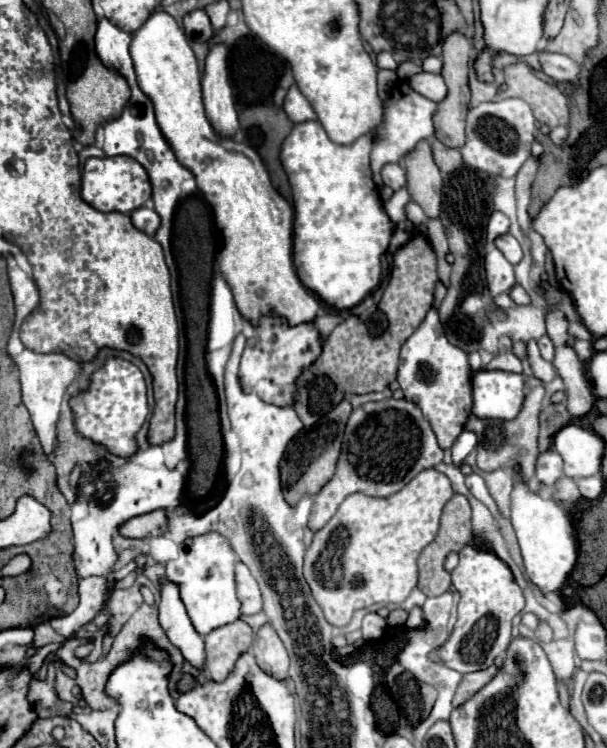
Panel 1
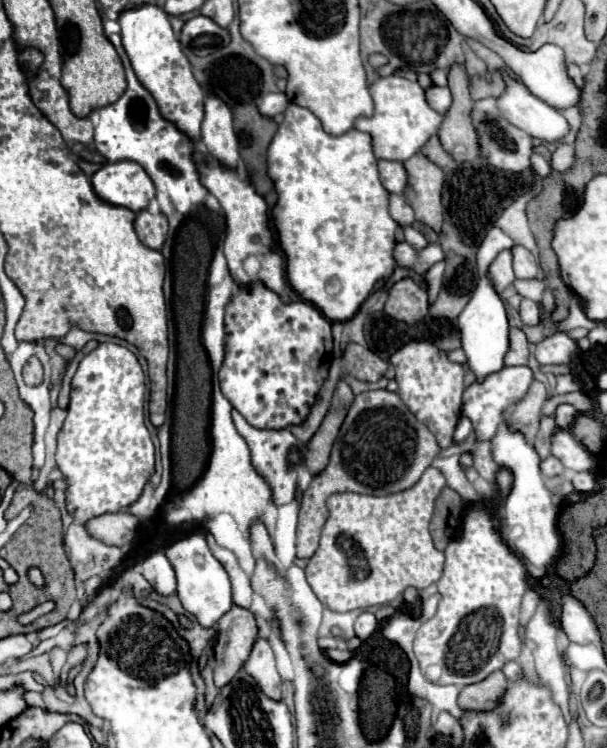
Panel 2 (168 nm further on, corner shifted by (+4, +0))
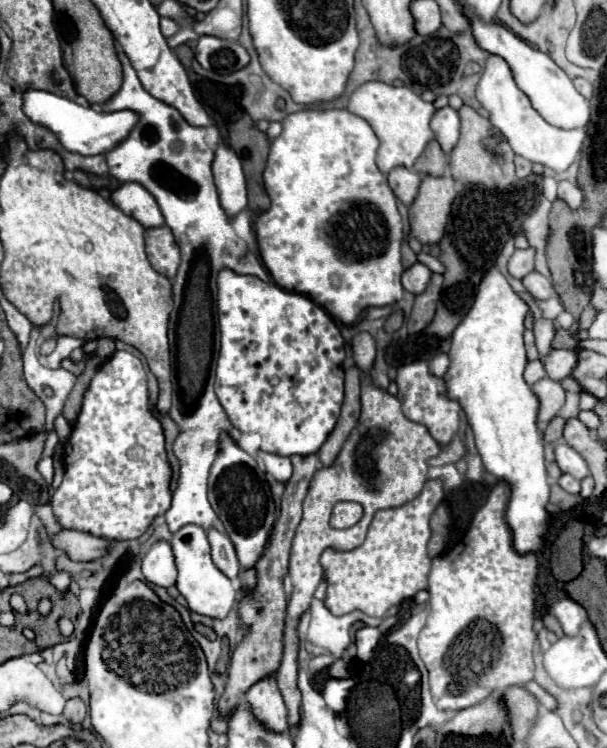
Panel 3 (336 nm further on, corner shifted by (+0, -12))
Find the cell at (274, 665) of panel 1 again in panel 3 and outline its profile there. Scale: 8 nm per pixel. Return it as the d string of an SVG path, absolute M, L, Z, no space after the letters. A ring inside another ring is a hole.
M275 678L257 682L245 696L251 714L271 732L287 732L287 708L283 704L281 692Z

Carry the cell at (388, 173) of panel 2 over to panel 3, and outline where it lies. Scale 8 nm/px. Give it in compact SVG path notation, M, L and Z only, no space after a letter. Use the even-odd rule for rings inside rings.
M397 166L389 172L387 176L389 180L389 186L391 190L395 192L395 196L405 204L405 206L411 206L411 202L415 200L417 196L417 190L419 190L419 184L421 184L421 176L405 166Z

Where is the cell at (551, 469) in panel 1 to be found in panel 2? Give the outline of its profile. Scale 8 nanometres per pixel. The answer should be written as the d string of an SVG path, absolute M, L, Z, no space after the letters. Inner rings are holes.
M549 456L549 458L545 458L545 460L541 460L541 474L543 476L547 476L547 478L551 478L551 476L559 476L559 474L563 474L563 464L555 458L555 456Z

